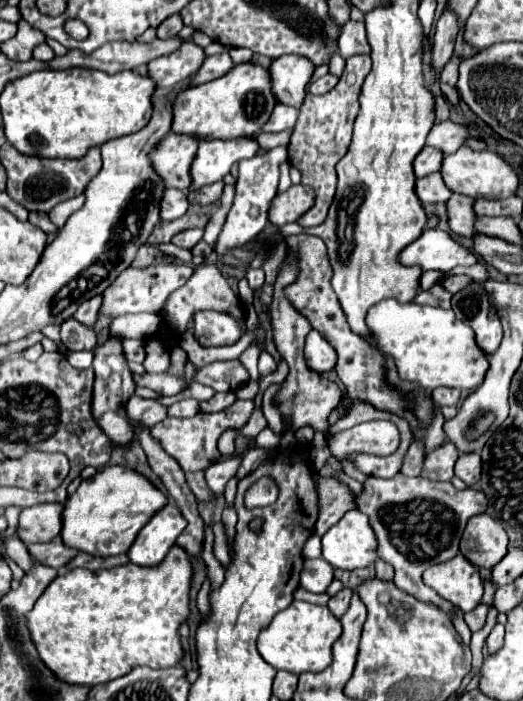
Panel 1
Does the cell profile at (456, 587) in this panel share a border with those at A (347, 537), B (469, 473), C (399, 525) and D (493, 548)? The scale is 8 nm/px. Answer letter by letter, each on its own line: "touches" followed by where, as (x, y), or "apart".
A: apart
B: apart
C: touches (431, 586)
D: touches (468, 559)

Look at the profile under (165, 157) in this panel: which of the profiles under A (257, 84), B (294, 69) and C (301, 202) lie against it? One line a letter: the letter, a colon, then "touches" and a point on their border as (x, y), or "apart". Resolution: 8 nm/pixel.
A: touches (185, 133)
B: apart
C: apart

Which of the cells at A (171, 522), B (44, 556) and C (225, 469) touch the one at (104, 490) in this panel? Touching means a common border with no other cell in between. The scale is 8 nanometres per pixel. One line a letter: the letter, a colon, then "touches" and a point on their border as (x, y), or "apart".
A: touches (145, 525)
B: touches (67, 545)
C: apart

